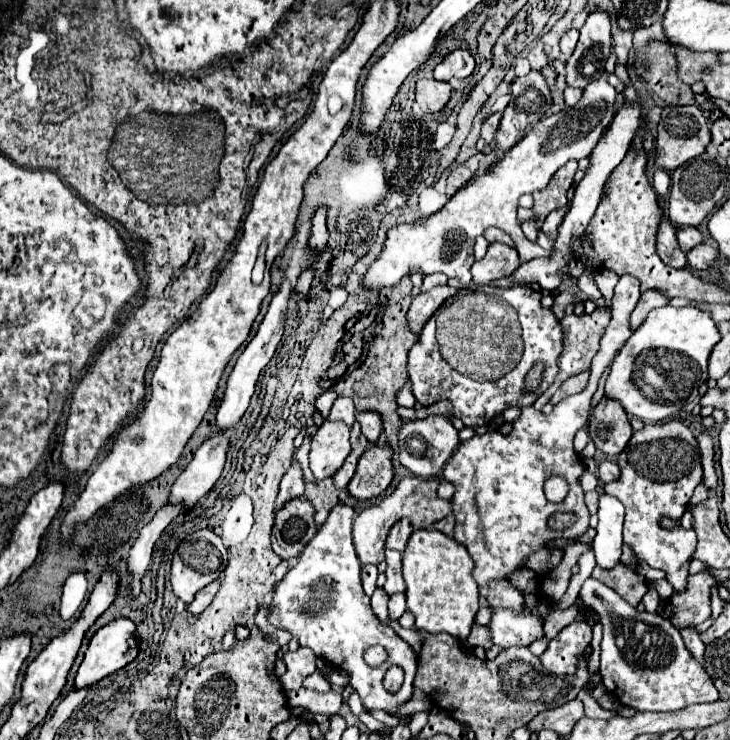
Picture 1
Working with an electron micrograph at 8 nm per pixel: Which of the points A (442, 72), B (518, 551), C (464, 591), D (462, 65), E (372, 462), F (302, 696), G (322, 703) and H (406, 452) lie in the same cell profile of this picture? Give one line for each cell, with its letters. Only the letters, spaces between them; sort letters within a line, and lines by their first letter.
A D
B
C
E
F G
H

